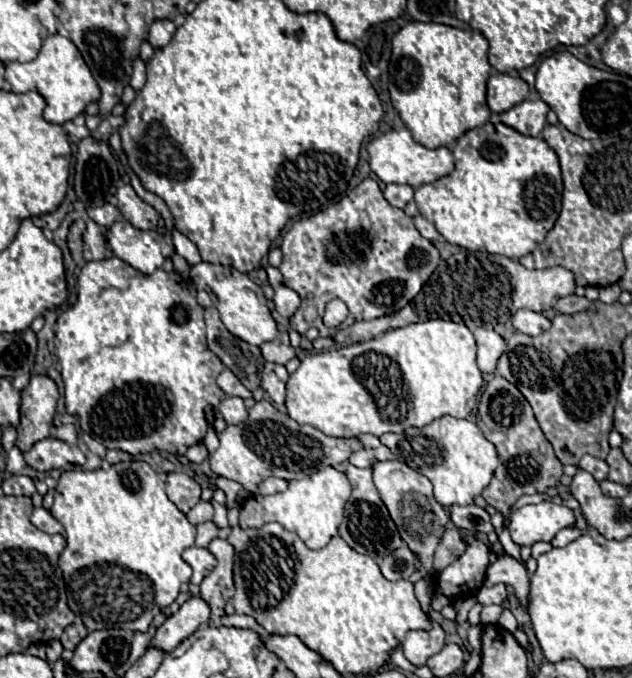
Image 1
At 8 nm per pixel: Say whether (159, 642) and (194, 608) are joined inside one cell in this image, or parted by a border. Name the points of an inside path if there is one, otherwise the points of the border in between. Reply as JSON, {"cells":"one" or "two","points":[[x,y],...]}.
{"cells":"one","points":[[166,642],[173,626]]}

